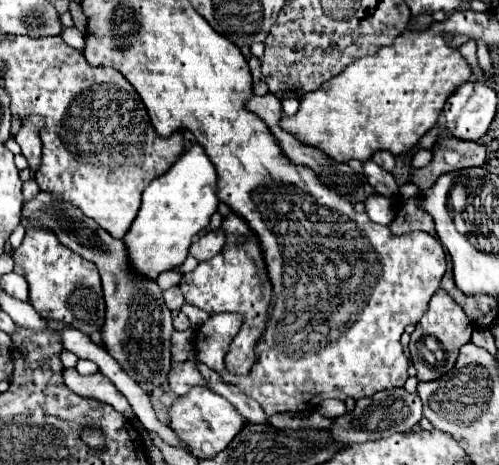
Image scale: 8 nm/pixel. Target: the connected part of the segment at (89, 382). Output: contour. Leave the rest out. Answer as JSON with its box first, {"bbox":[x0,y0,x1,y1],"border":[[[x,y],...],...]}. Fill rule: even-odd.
{"bbox":[64,368,134,420],"border":[[[68,368],[68,370],[64,370],[64,384],[72,392],[80,394],[84,398],[94,398],[94,400],[110,404],[120,414],[124,414],[124,418],[134,420],[128,400],[116,390],[116,386],[112,386],[112,382],[108,382],[108,378],[104,378],[100,371],[92,376],[80,376],[74,368]]]}

